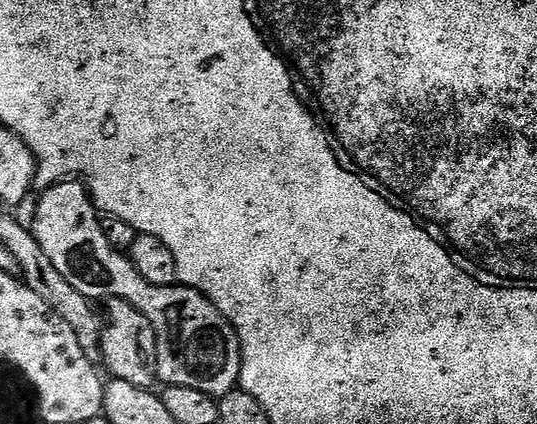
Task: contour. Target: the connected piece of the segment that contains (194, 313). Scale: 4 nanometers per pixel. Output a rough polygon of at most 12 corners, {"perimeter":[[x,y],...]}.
{"perimeter":[[85,182],[41,194],[32,222],[64,281],[123,299],[158,338],[158,378],[239,386],[234,326],[191,287],[148,285],[108,245]]}

